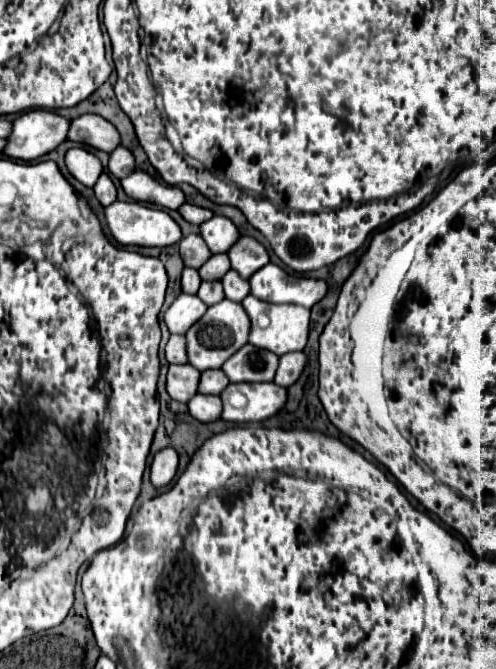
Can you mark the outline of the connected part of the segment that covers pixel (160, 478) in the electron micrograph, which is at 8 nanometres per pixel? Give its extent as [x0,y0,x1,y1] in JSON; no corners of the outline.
[150,448,178,488]

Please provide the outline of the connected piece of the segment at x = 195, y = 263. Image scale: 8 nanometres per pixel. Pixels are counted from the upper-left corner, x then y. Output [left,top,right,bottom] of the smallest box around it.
[180,234,212,268]

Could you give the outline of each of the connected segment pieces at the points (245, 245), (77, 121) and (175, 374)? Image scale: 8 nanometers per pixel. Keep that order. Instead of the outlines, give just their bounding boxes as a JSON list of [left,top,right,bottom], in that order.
[[228,236,270,278],[68,114,120,152],[166,364,200,402]]

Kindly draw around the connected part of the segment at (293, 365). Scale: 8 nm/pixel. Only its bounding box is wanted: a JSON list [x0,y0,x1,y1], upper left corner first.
[274,352,306,388]

